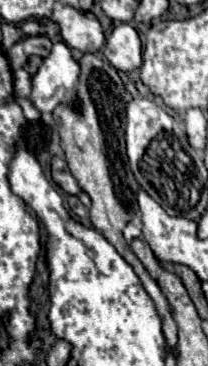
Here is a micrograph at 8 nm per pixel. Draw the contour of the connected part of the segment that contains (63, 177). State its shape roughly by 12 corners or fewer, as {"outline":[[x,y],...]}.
{"outline":[[63,158],[51,160],[51,178],[67,194],[79,194],[79,184]]}

